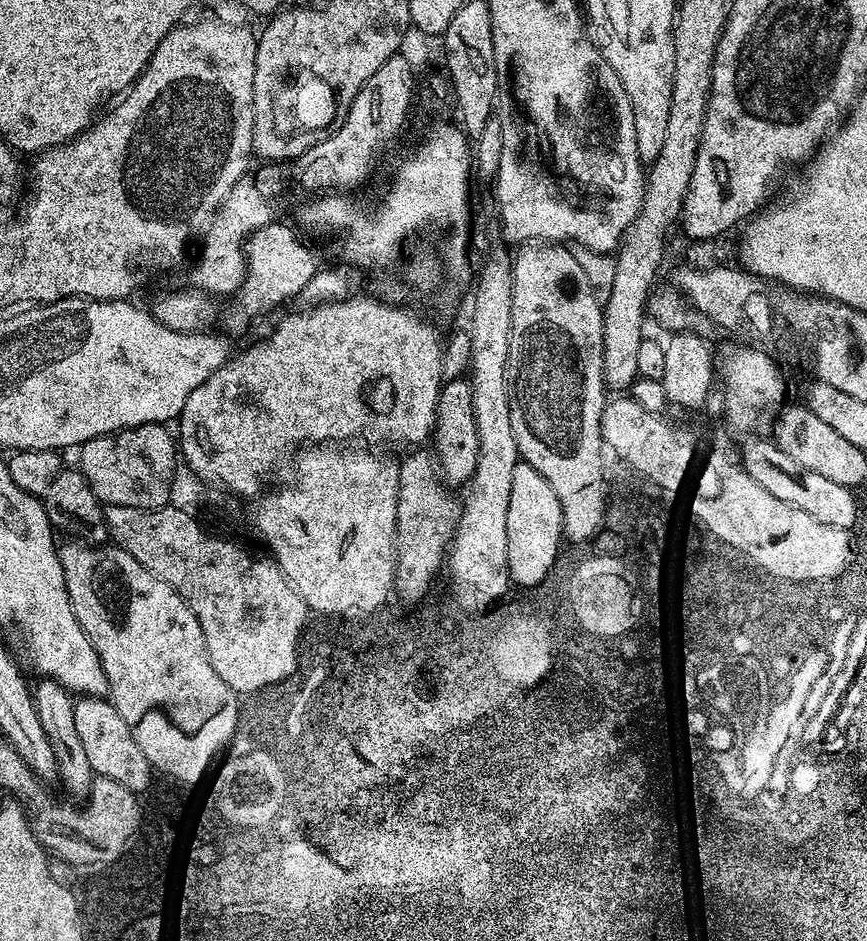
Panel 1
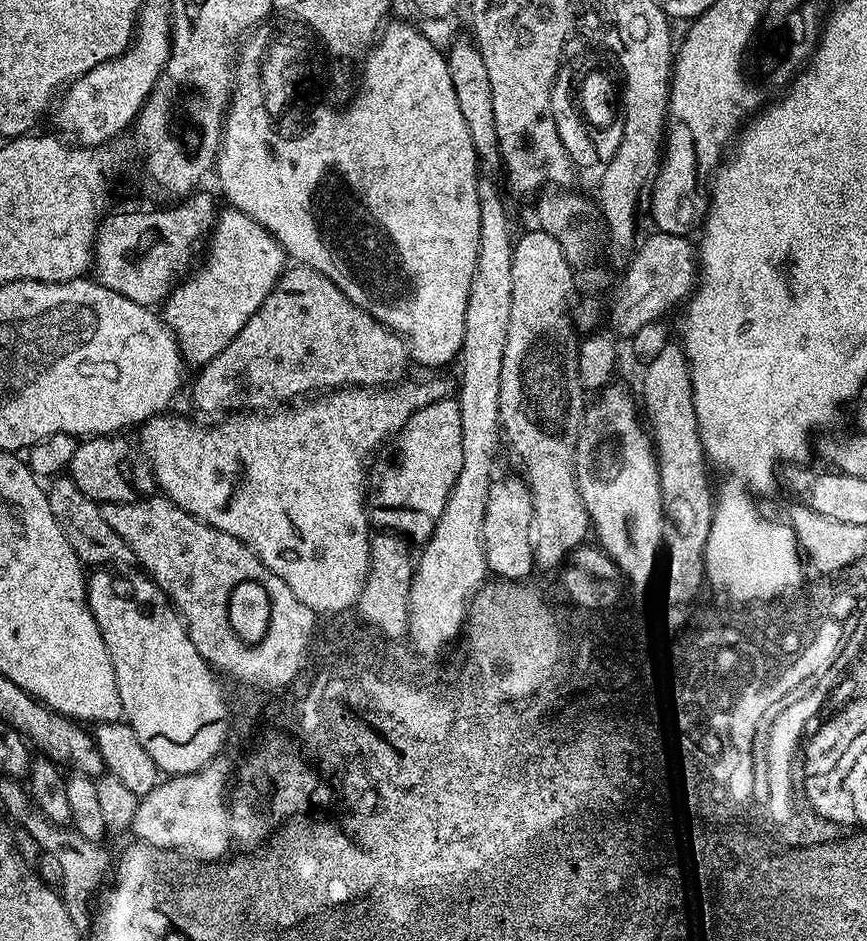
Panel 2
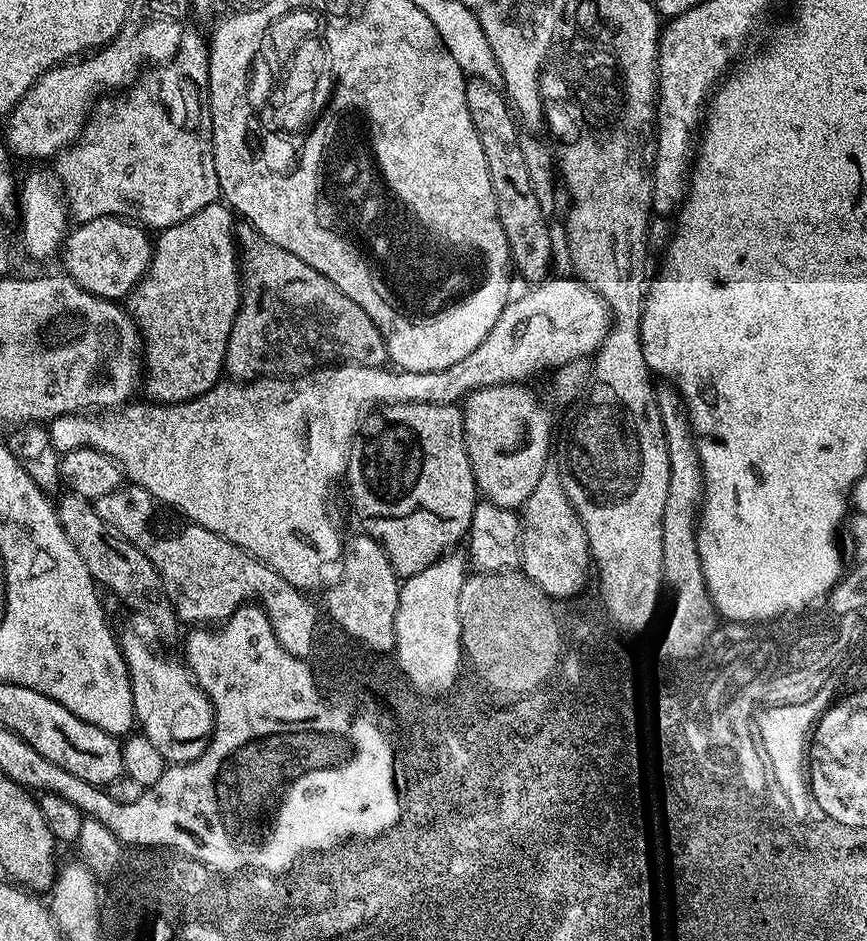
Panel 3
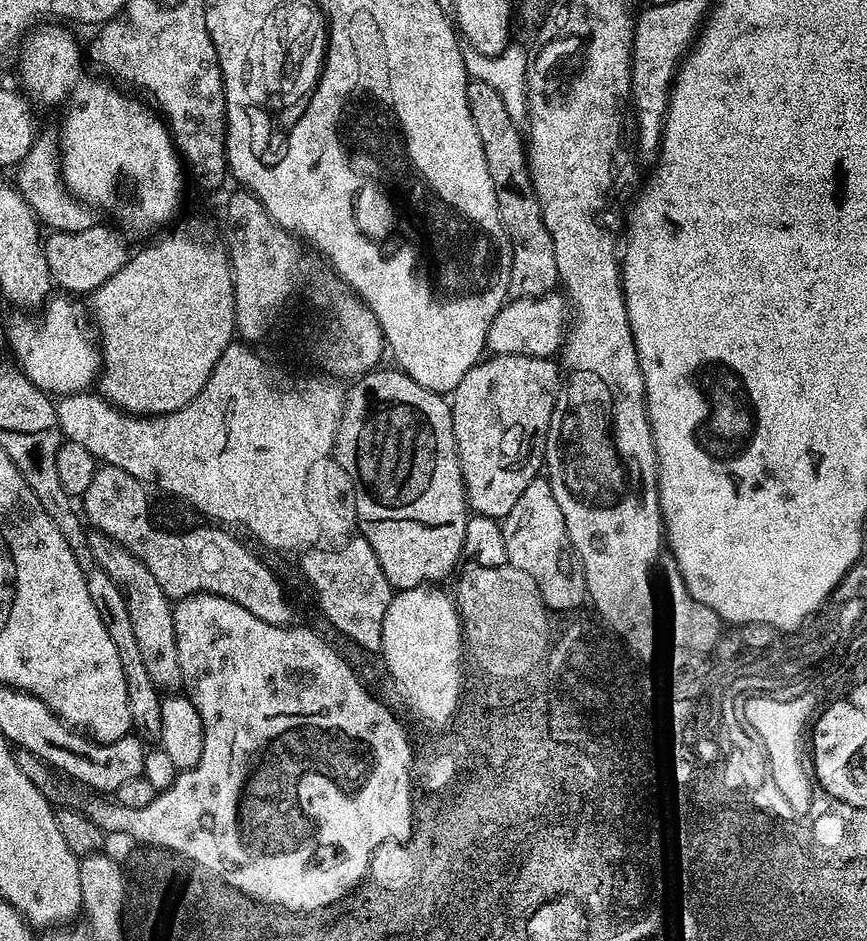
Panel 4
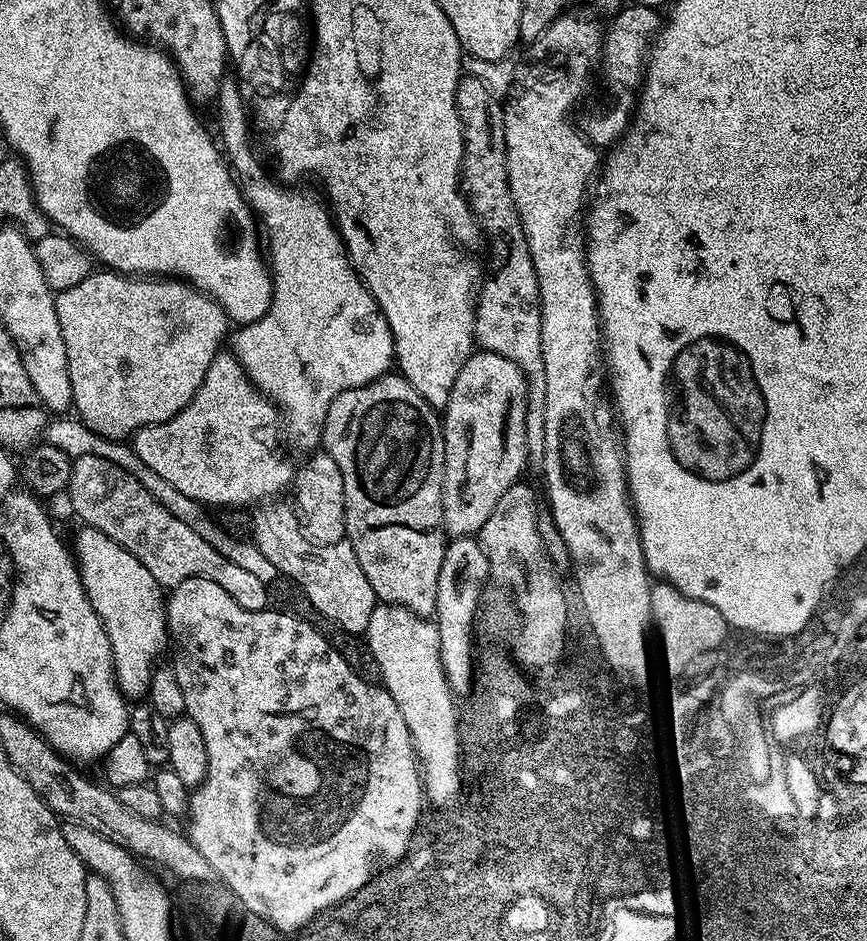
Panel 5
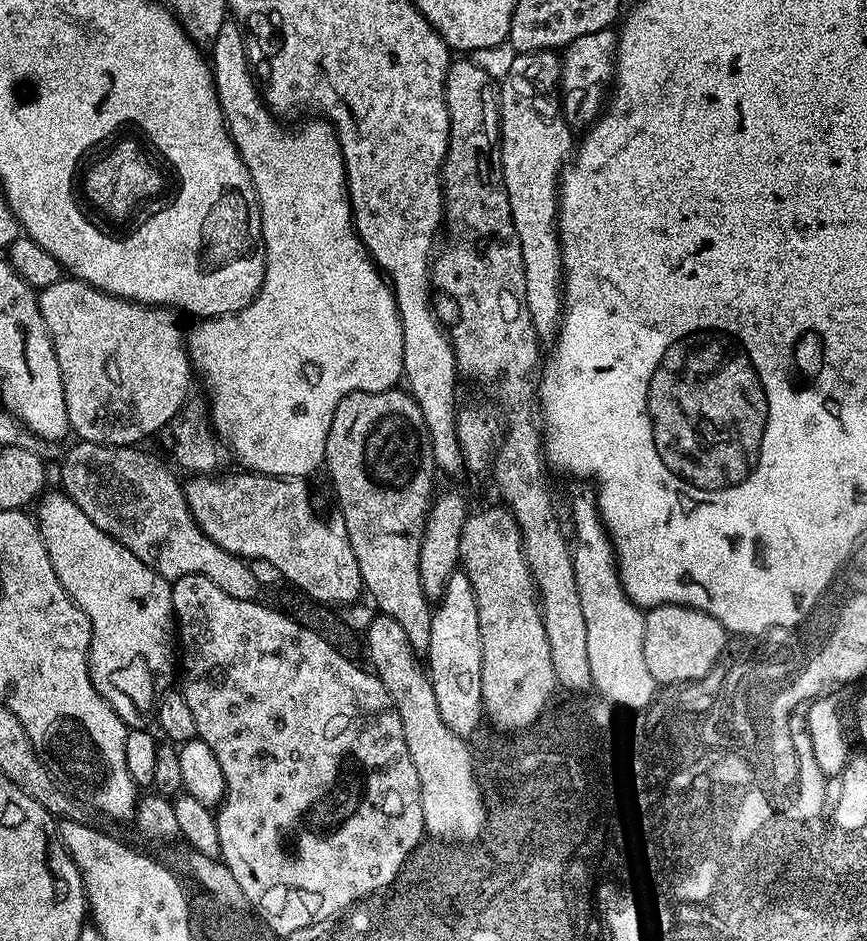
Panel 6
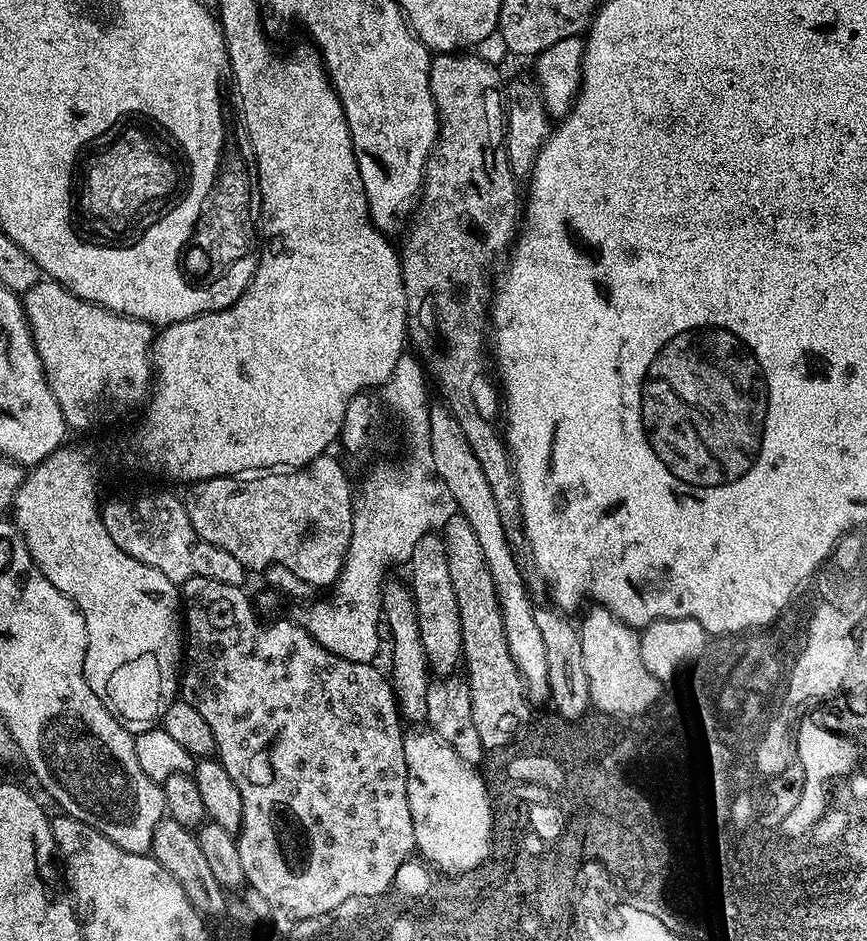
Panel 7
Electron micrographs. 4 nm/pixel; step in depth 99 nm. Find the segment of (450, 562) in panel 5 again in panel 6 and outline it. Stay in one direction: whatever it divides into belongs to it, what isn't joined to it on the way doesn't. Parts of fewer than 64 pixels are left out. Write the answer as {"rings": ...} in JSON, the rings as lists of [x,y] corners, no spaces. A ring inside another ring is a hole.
{"rings":[[[457,570],[450,574],[450,580],[446,582],[444,593],[440,595],[438,603],[435,605],[432,613],[432,621],[430,622],[430,646],[426,653],[426,671],[428,680],[432,684],[434,690],[434,702],[438,702],[438,714],[442,716],[442,722],[446,724],[454,732],[456,736],[463,736],[465,738],[471,737],[471,732],[475,730],[480,724],[480,715],[486,712],[484,707],[484,699],[482,698],[482,678],[480,671],[482,670],[482,638],[478,630],[478,606],[476,605],[476,595],[474,594],[474,586],[470,586],[470,578],[463,570]]]}

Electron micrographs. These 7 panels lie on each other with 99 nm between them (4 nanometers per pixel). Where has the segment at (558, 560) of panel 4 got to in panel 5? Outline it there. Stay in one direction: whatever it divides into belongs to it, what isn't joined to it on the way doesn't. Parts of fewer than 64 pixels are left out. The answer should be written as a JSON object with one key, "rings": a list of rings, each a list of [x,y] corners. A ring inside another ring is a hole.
{"rings":[[[517,482],[506,490],[506,494],[502,494],[498,506],[494,506],[494,514],[490,514],[481,526],[478,539],[488,556],[491,571],[497,572],[506,583],[516,584],[516,604],[520,607],[520,620],[524,625],[510,652],[517,665],[530,674],[535,668],[548,667],[560,652],[561,635],[566,626],[564,608],[570,600],[564,596],[563,586],[556,581],[557,573],[544,550],[536,496],[524,483]]]}

